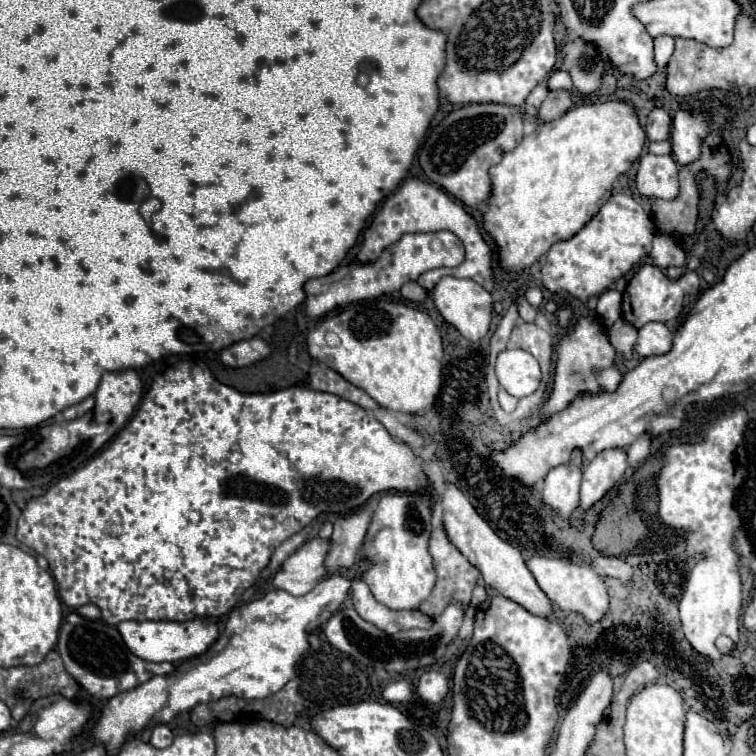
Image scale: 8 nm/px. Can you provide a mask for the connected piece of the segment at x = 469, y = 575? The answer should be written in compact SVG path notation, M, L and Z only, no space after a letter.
M439 527L439 529L435 529L435 531L431 533L431 539L429 539L429 553L431 553L431 557L433 557L433 569L435 569L435 573L437 573L437 583L435 583L431 595L421 603L419 611L423 611L425 615L429 615L431 619L437 619L437 617L443 613L443 609L445 609L447 605L451 605L451 603L461 603L463 607L469 605L469 601L471 601L471 591L475 589L477 579L479 579L479 571L477 571L477 569L463 557L463 553L447 539L443 527Z

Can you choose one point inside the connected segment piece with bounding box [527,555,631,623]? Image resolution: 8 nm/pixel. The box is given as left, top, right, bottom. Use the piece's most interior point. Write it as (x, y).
(580, 588)

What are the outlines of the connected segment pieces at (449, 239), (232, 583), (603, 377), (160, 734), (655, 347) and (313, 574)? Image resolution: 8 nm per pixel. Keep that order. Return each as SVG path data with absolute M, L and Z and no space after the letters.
M437 231L437 233L405 233L397 243L387 247L377 261L369 263L349 263L343 267L337 267L333 273L317 279L309 279L305 283L305 311L309 317L321 317L333 311L335 307L375 299L387 293L399 291L405 283L415 281L421 273L437 267L457 267L465 259L465 251L461 241L449 233L449 231Z
M181 357L165 373L155 377L137 413L95 459L77 469L73 475L59 479L55 485L49 487L45 495L27 501L27 507L19 517L17 539L49 561L49 569L55 577L59 595L63 603L73 609L87 603L99 605L103 619L111 625L127 619L187 621L193 617L219 617L231 611L231 607L241 601L241 593L255 583L259 571L269 563L275 547L279 547L283 541L287 541L291 535L299 533L307 525L315 523L321 513L349 515L381 491L417 493L423 489L433 489L433 483L429 481L423 465L415 459L413 449L407 443L395 441L377 419L367 417L367 411L363 407L337 395L297 385L275 393L239 393L237 389L219 383L205 363Z
M609 367L609 369L599 369L599 371L595 371L595 375L597 375L597 381L599 381L599 385L605 389L605 391L615 391L615 387L621 383L621 373L617 371L617 369L613 369L613 367Z
M155 725L153 727L153 735L151 735L151 745L153 747L159 747L159 749L165 749L173 743L173 733L167 725Z
M647 323L639 329L635 351L641 357L663 355L671 349L671 343L673 343L673 333L667 329L665 323Z
M315 537L305 541L295 553L291 553L283 561L281 569L273 575L271 585L291 595L305 595L325 575L323 559L327 549L329 549L329 541L325 539Z

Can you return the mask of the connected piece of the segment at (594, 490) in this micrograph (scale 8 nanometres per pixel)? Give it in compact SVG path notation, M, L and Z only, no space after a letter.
M611 449L599 453L591 463L583 467L581 481L581 511L587 513L597 501L605 497L625 475L627 461L623 449Z

